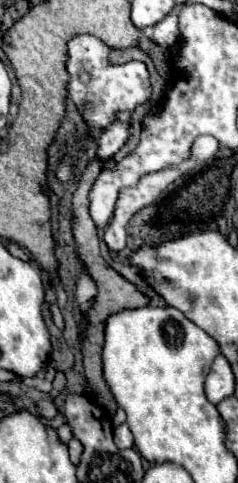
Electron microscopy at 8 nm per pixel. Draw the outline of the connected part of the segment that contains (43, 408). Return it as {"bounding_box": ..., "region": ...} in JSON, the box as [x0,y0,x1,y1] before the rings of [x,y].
{"bounding_box":[37,399,57,419],"region":[[[41,399],[41,401],[37,403],[37,411],[39,411],[39,415],[43,415],[43,417],[47,417],[47,419],[51,419],[51,417],[57,415],[57,407],[55,407],[55,403],[49,401],[49,399]]]}

